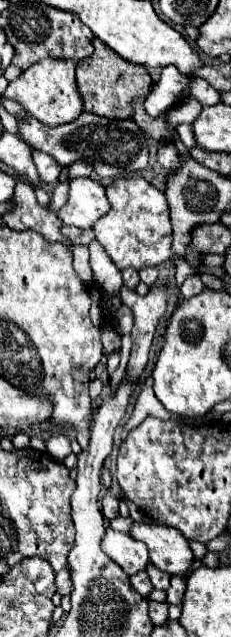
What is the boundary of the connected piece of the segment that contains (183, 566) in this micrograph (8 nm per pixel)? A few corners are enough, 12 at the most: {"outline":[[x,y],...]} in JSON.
{"outline":[[132,522],[150,562],[182,576],[194,560],[176,528]]}

